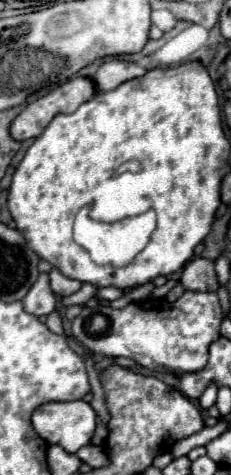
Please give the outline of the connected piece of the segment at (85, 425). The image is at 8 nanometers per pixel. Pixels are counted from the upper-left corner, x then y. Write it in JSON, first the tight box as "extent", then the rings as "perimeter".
{"extent":[32,401,96,453],"perimeter":[[[86,401],[44,403],[32,413],[32,425],[48,445],[60,445],[64,451],[76,453],[92,441],[96,411]]]}

